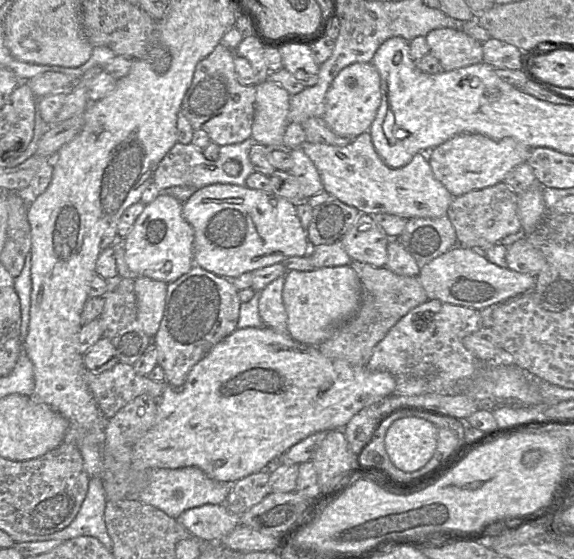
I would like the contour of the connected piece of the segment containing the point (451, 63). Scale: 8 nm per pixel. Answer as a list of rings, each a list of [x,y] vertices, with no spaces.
[[[438,28],[426,35],[429,53],[435,56],[442,71],[452,71],[483,61],[483,43],[456,28]]]

